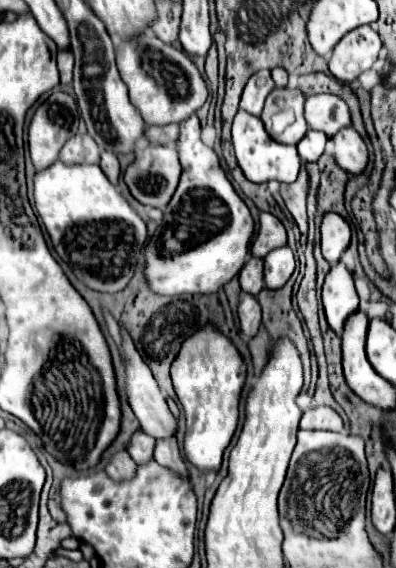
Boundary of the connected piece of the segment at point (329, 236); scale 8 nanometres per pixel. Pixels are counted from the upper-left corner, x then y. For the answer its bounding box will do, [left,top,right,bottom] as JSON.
[320,212,352,264]

